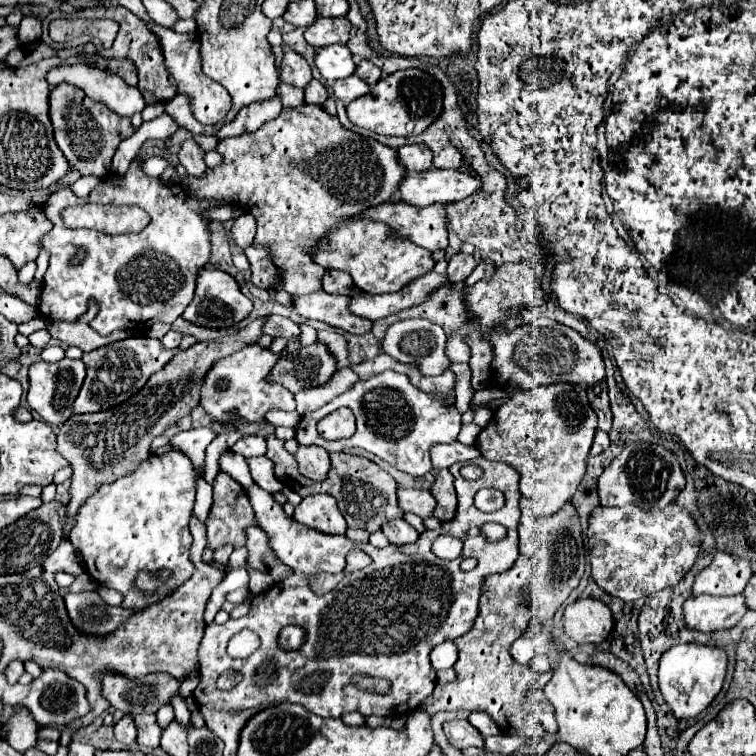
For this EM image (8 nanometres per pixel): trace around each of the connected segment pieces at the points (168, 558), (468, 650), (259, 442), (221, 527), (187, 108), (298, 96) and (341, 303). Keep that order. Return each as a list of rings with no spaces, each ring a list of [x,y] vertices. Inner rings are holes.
[[[173,448],[163,456],[151,456],[151,460],[141,464],[131,476],[123,476],[113,484],[103,484],[79,510],[69,540],[79,548],[87,564],[87,574],[99,584],[115,588],[125,596],[123,608],[143,610],[165,598],[167,588],[179,588],[191,578],[189,521],[195,504],[195,480],[197,470],[189,456],[183,450]],[[173,484],[179,484],[179,488],[173,488]],[[165,568],[171,576],[161,584],[161,590],[129,590],[129,584],[135,582],[139,572],[157,576],[157,572]]]
[[[521,500],[519,558],[507,572],[485,578],[475,626],[471,632],[459,636],[459,640],[453,640],[459,650],[459,658],[453,666],[457,680],[451,684],[436,684],[433,694],[423,700],[419,710],[429,716],[441,710],[485,710],[503,734],[513,734],[513,724],[526,724],[526,719],[532,718],[532,705],[540,705],[546,697],[543,690],[531,689],[537,678],[536,672],[529,666],[517,664],[511,658],[509,648],[513,640],[525,632],[533,612],[539,618],[551,618],[557,612],[571,590],[577,588],[583,568],[585,548],[581,540],[579,516],[573,504],[567,502],[565,508],[553,516],[535,518],[529,510],[525,510],[525,502]],[[525,698],[526,706],[521,710]]]
[[[243,436],[241,440],[235,442],[233,452],[241,454],[245,458],[261,456],[261,454],[265,454],[265,438],[261,438],[261,436]]]
[[[219,472],[213,482],[213,508],[209,512],[205,526],[207,526],[207,546],[209,548],[217,548],[223,544],[231,544],[233,548],[241,548],[241,546],[245,546],[245,540],[247,540],[245,530],[249,526],[257,526],[251,502],[245,496],[243,486],[237,484],[235,480],[231,480],[231,476],[227,476],[223,472]]]
[[[177,94],[175,98],[171,98],[165,104],[165,110],[167,110],[167,114],[171,114],[175,118],[175,122],[179,126],[187,128],[193,134],[217,134],[219,128],[223,126],[223,122],[219,122],[215,126],[205,126],[205,124],[199,124],[197,120],[193,120],[191,104],[189,104],[189,98],[185,94]]]
[[[281,82],[281,84],[279,84],[279,90],[281,90],[281,100],[283,100],[285,106],[295,108],[295,106],[303,104],[303,98],[305,98],[303,88],[297,88],[297,86],[291,86],[291,84],[287,84],[287,82]]]
[[[315,292],[305,298],[293,298],[295,312],[307,320],[319,320],[349,334],[367,334],[371,332],[373,322],[365,318],[357,318],[347,312],[349,296],[337,296],[327,292]]]

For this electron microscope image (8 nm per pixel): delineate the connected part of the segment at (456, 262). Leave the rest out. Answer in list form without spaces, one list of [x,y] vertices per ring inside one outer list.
[[[457,252],[449,258],[449,268],[447,268],[447,276],[449,276],[449,282],[457,284],[459,280],[465,280],[473,268],[477,266],[477,260],[473,254],[463,254],[463,252]]]

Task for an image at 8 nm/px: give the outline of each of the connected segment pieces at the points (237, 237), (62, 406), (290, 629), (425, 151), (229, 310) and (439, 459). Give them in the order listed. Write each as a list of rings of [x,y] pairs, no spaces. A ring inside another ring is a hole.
[[[243,212],[235,224],[233,224],[233,240],[245,250],[247,246],[253,244],[253,238],[255,238],[255,228],[257,228],[257,220],[249,214],[249,212]]]
[[[63,358],[59,362],[33,362],[29,366],[29,392],[27,402],[47,424],[65,424],[73,416],[73,402],[81,390],[85,378],[85,364],[81,360]]]
[[[289,624],[289,626],[281,628],[279,648],[283,648],[285,652],[297,652],[303,648],[303,644],[305,644],[305,630],[301,626]]]
[[[419,144],[403,146],[397,152],[399,152],[401,164],[409,172],[423,172],[423,170],[429,170],[431,164],[433,164],[433,152],[427,146],[423,146],[423,144],[421,146]]]
[[[203,268],[197,278],[197,290],[191,304],[185,308],[181,318],[185,318],[191,324],[199,324],[205,328],[229,328],[237,326],[241,320],[245,320],[253,310],[251,300],[239,290],[239,284],[233,276],[215,270],[215,268]]]
[[[461,442],[455,444],[437,444],[435,448],[431,448],[431,462],[433,468],[441,470],[441,468],[449,468],[457,462],[467,462],[481,456],[481,452],[475,446],[465,446]]]

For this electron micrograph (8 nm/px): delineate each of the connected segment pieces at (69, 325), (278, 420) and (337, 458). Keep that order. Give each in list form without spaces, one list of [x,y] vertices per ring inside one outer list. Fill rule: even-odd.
[[[89,306],[89,310],[79,316],[75,322],[63,322],[63,320],[45,320],[46,329],[49,330],[51,338],[57,342],[63,342],[67,346],[77,346],[83,352],[91,352],[95,348],[107,346],[111,342],[123,340],[129,336],[127,330],[115,330],[115,334],[109,336],[101,336],[95,330],[89,328],[89,320],[95,316],[95,308]]]
[[[269,410],[265,414],[265,420],[273,426],[291,426],[291,428],[295,428],[295,424],[299,424],[299,414],[297,412],[283,412],[283,410]]]
[[[345,452],[331,454],[331,474],[339,474],[339,484],[331,484],[333,488],[323,490],[321,494],[331,494],[337,500],[337,506],[349,528],[361,528],[373,534],[381,530],[383,522],[403,518],[403,510],[399,510],[397,504],[397,482],[371,460]]]

